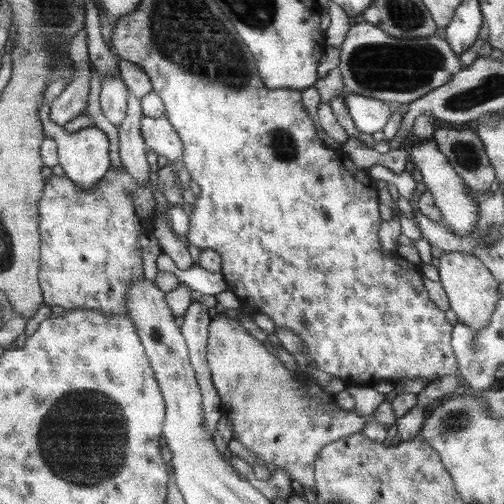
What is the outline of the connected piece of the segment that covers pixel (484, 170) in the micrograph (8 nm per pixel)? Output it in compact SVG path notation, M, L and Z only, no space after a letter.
M436 126L432 139L463 184L482 194L479 200L484 198L485 190L488 190L489 184L493 182L494 170L475 132L469 129L444 129Z

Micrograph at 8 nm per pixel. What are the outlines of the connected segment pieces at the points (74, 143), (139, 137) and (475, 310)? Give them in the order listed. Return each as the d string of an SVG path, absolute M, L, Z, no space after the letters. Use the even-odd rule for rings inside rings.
M45 102L45 108L40 108L40 117L42 118L43 128L46 138L52 138L57 141L60 166L65 175L75 181L77 187L84 191L94 189L99 181L110 172L111 156L109 156L109 138L107 134L97 127L85 127L75 132L67 132L62 126L55 124L50 117L52 105Z
M131 93L128 98L128 113L118 128L121 162L143 186L149 182L151 172L151 166L147 162L148 146L142 133L144 115L142 98Z
M443 251L438 260L436 269L439 275L438 283L448 298L448 308L455 313L456 320L465 326L473 330L483 328L488 323L488 318L501 296L496 289L498 282L473 254Z

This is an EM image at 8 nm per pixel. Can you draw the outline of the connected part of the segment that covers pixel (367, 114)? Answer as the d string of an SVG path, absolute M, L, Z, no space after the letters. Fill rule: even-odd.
M348 93L344 96L344 103L354 127L365 134L381 131L391 114L387 102L358 94Z

